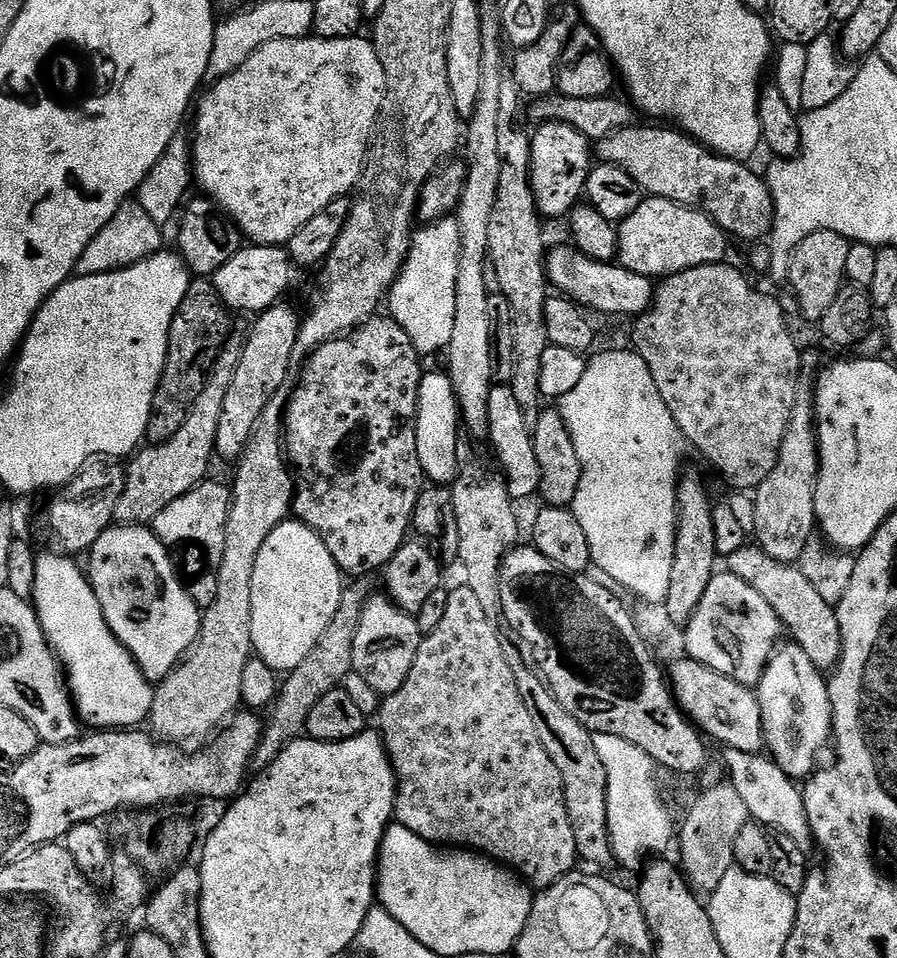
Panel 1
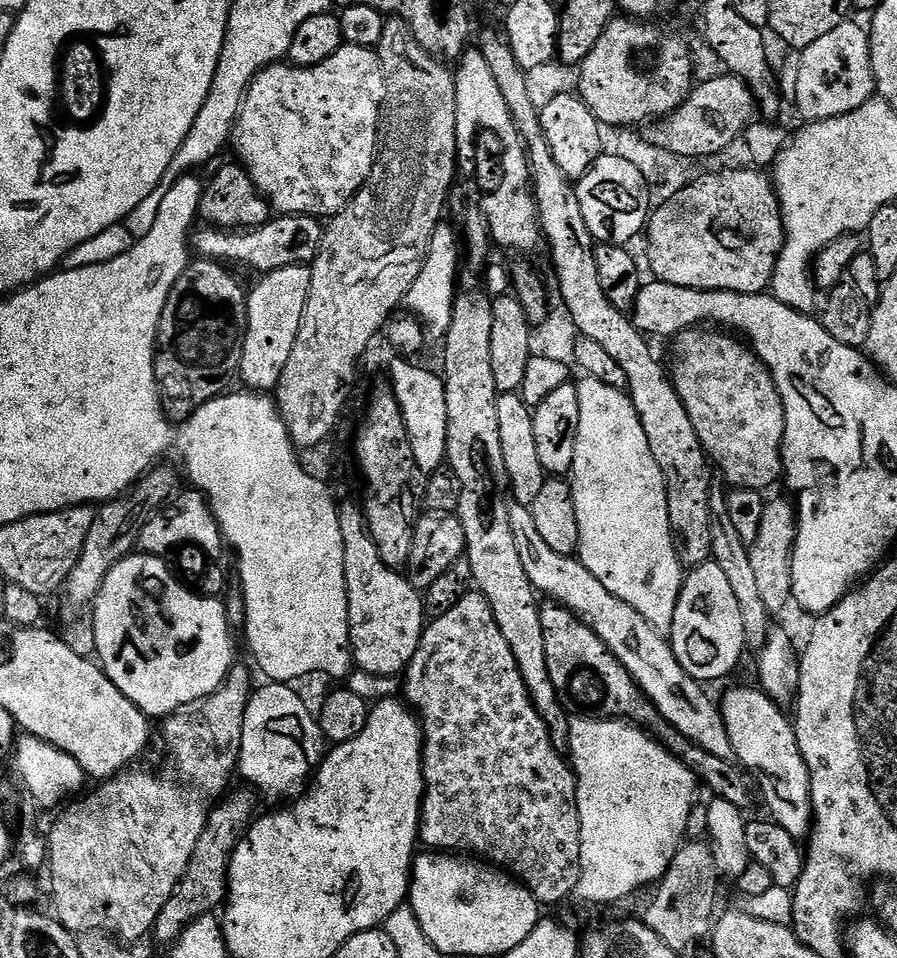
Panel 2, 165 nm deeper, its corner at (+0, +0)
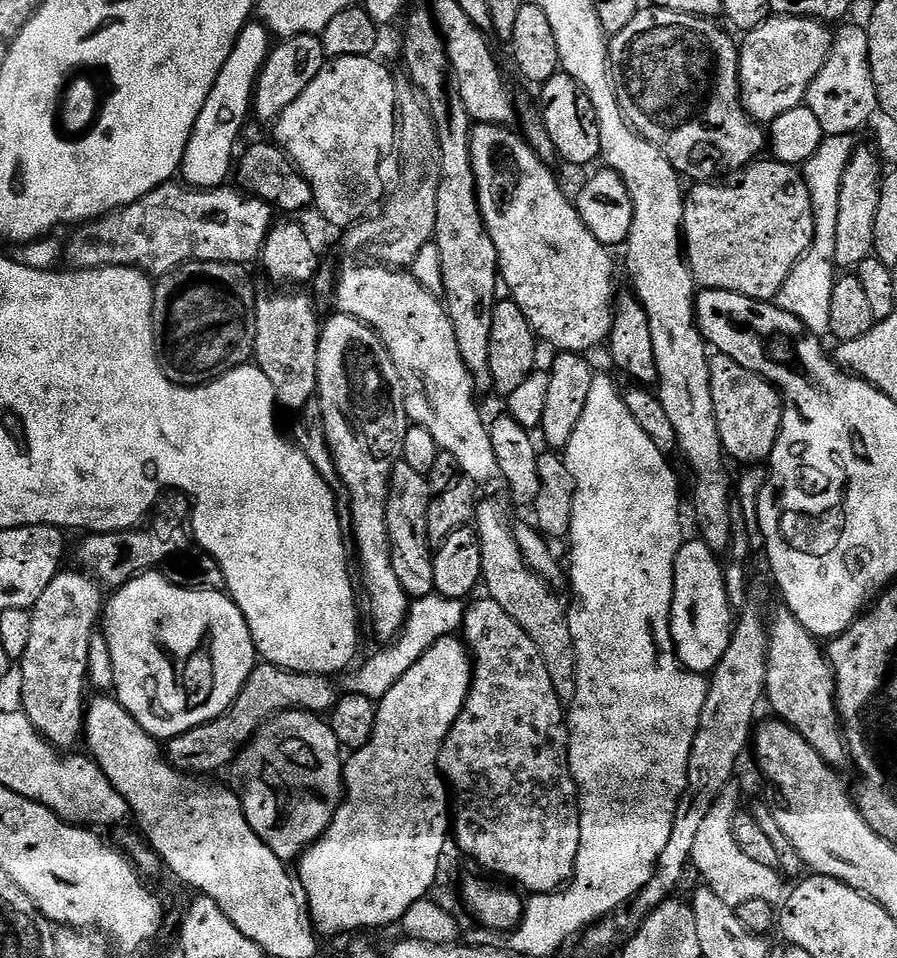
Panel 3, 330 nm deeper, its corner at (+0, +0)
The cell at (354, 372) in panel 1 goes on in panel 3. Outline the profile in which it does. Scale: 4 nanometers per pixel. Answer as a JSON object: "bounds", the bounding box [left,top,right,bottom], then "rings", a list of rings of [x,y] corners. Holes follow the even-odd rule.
{"bounds":[388,462,436,598],"rings":[[[403,462],[394,466],[392,480],[388,484],[388,533],[392,543],[394,574],[398,574],[398,582],[402,582],[402,590],[406,590],[410,598],[430,596],[436,590],[432,561],[434,552],[428,538],[428,515],[433,495],[425,473]]]}

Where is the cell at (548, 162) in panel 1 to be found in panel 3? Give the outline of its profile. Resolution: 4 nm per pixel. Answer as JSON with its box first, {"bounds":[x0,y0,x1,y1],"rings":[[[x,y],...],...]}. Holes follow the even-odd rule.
{"bounds":[538,70,601,164],"rings":[[[562,70],[550,77],[549,80],[543,81],[541,88],[544,89],[540,92],[538,111],[544,118],[544,125],[550,134],[550,142],[554,142],[557,157],[568,164],[592,164],[595,160],[599,161],[601,159],[600,127],[596,111],[590,102],[590,94],[586,94],[586,90],[582,86],[578,86],[578,82],[574,82],[574,78],[570,78]]]}

